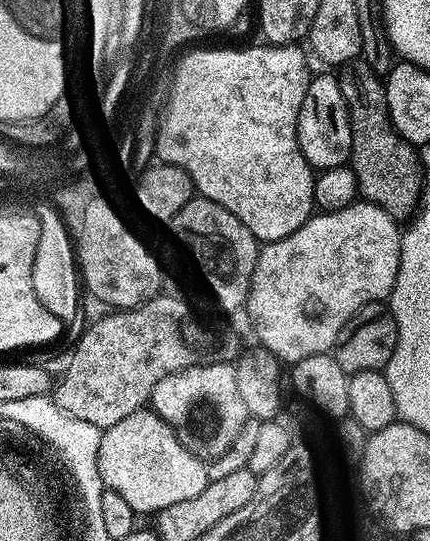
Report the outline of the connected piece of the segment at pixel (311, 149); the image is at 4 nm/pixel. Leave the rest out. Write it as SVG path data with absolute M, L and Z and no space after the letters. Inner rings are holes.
M314 75L307 90L300 93L299 100L301 105L296 105L295 108L297 141L303 158L307 158L307 162L315 170L348 165L351 160L351 118L336 75Z

